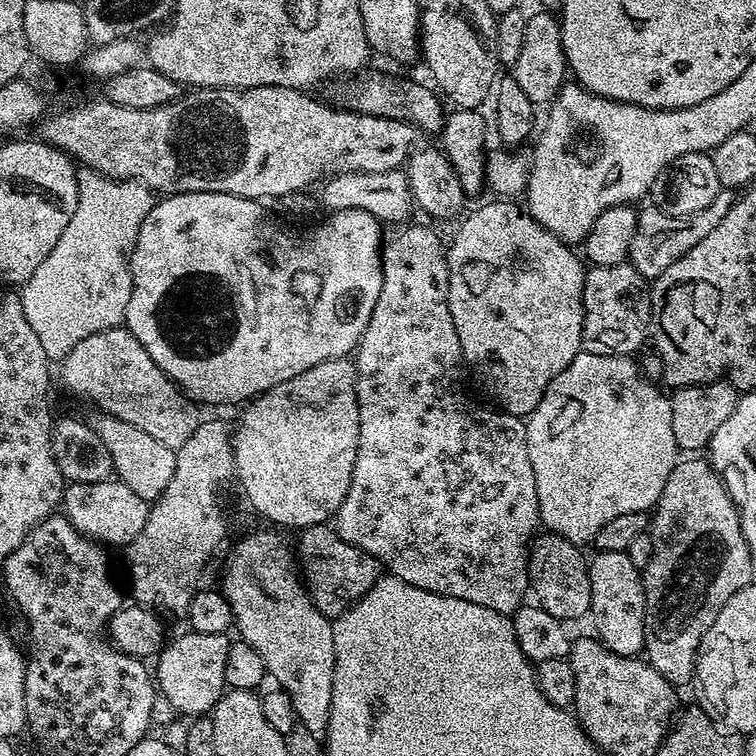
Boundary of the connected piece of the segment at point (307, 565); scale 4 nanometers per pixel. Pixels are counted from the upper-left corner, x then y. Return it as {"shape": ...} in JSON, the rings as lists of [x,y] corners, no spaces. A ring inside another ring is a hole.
{"shape":[[[315,524],[303,529],[294,540],[294,552],[298,557],[298,571],[310,598],[323,616],[335,618],[347,612],[352,605],[369,592],[382,575],[378,561],[358,546],[346,542],[328,524]]]}

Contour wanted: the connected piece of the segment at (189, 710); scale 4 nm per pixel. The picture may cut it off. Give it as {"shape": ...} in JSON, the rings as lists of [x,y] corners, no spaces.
{"shape":[[[191,630],[177,640],[169,639],[161,647],[154,663],[154,684],[159,695],[168,700],[177,713],[199,718],[211,713],[226,691],[226,654],[230,643],[225,633],[202,634]]]}

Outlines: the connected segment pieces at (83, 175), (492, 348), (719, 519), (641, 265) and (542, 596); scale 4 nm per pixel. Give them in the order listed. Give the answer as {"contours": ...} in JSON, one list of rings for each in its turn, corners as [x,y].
{"contours":[[[[91,170],[77,171],[76,177],[78,178],[78,206],[74,210],[74,218],[70,218],[66,230],[62,230],[62,238],[58,238],[54,250],[50,250],[50,254],[46,254],[46,258],[42,258],[42,266],[38,266],[38,270],[34,270],[34,274],[30,274],[30,278],[18,292],[22,302],[22,314],[26,314],[26,322],[30,322],[34,334],[38,334],[38,342],[42,342],[42,350],[46,350],[49,361],[52,362],[64,361],[68,357],[68,352],[74,350],[74,346],[78,346],[78,342],[82,342],[82,338],[90,338],[90,334],[98,334],[102,330],[118,328],[124,324],[126,302],[130,302],[130,290],[132,289],[132,265],[130,263],[132,248],[136,244],[138,230],[142,226],[146,214],[150,214],[154,203],[154,194],[137,180],[109,180],[102,173]]],[[[492,198],[489,204],[474,209],[472,213],[469,211],[459,221],[459,224],[461,223],[460,229],[453,234],[452,245],[449,243],[446,248],[448,257],[448,305],[450,306],[450,314],[454,318],[454,330],[458,330],[458,342],[462,346],[464,364],[467,367],[472,367],[472,372],[480,379],[481,386],[500,403],[497,405],[503,411],[509,412],[511,416],[517,418],[527,418],[532,415],[532,411],[546,394],[546,386],[550,386],[552,379],[558,374],[562,374],[562,370],[566,370],[566,366],[570,366],[570,362],[574,362],[574,358],[582,350],[580,346],[582,322],[584,321],[582,290],[584,289],[586,268],[581,257],[577,253],[576,257],[572,253],[575,251],[569,245],[557,239],[556,236],[550,235],[534,217],[528,215],[521,205],[519,208],[516,204],[519,203],[508,198]]],[[[684,458],[670,474],[656,507],[650,516],[650,531],[654,542],[654,558],[644,569],[644,652],[648,663],[674,686],[691,685],[695,675],[696,652],[702,636],[713,625],[726,602],[738,591],[753,583],[750,550],[742,534],[736,503],[720,481],[720,476],[704,458]]],[[[721,190],[714,202],[706,206],[706,210],[698,210],[698,214],[689,216],[671,216],[655,206],[641,207],[636,214],[634,238],[630,238],[627,263],[632,264],[634,270],[638,270],[638,274],[642,274],[645,280],[656,280],[663,272],[670,270],[670,266],[674,266],[678,258],[694,250],[694,246],[698,246],[698,242],[702,242],[706,234],[711,234],[714,226],[718,226],[718,222],[722,222],[722,218],[730,214],[733,199],[731,191]]],[[[547,530],[541,531],[531,541],[528,550],[528,582],[535,603],[554,614],[561,622],[587,617],[592,611],[590,602],[590,574],[588,560],[583,556],[581,545],[556,536]]]]}

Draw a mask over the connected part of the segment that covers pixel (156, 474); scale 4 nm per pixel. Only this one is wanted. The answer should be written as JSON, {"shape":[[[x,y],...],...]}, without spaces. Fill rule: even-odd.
{"shape":[[[96,414],[96,417],[91,418],[90,425],[110,454],[113,473],[123,484],[130,486],[130,490],[134,490],[138,498],[154,502],[160,497],[162,490],[170,486],[170,478],[174,478],[176,448],[158,442],[158,438],[150,438],[146,430],[138,430],[138,426],[130,426],[130,422],[122,422],[122,418]]]}

